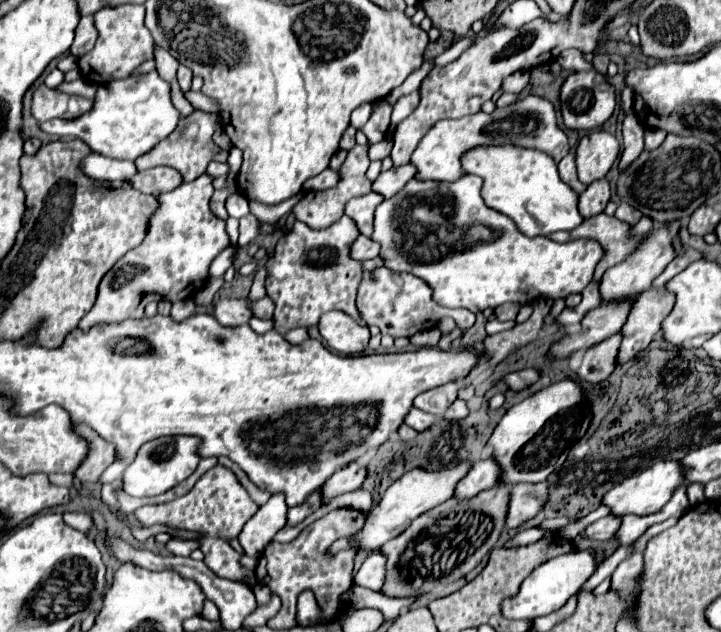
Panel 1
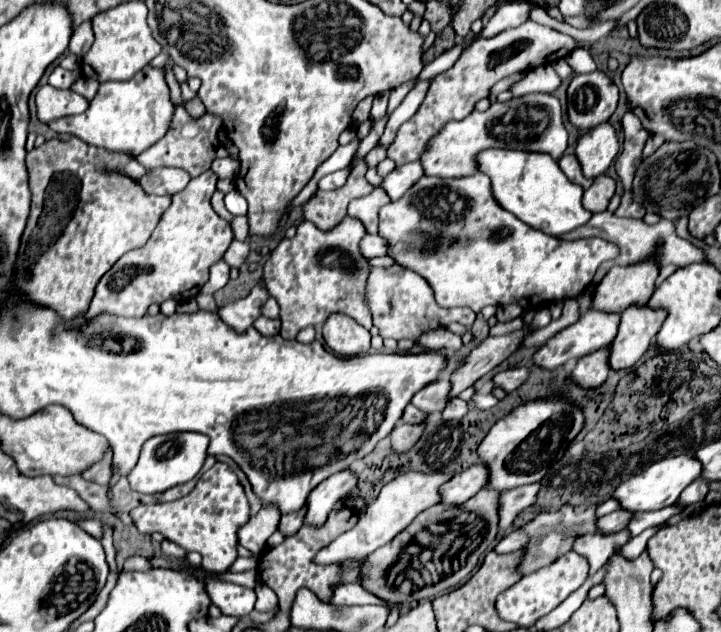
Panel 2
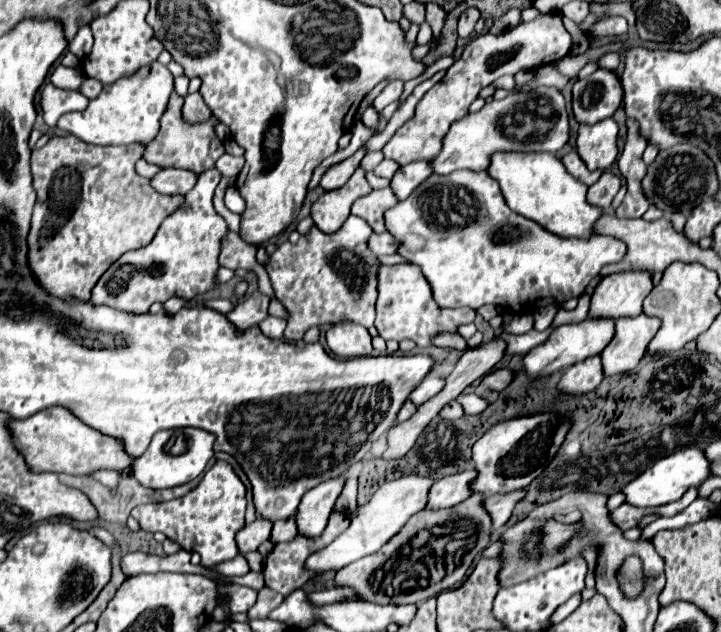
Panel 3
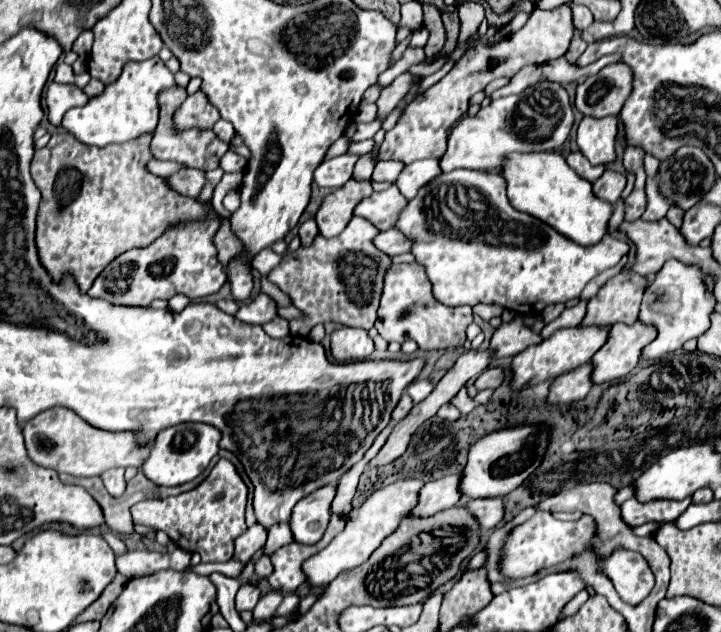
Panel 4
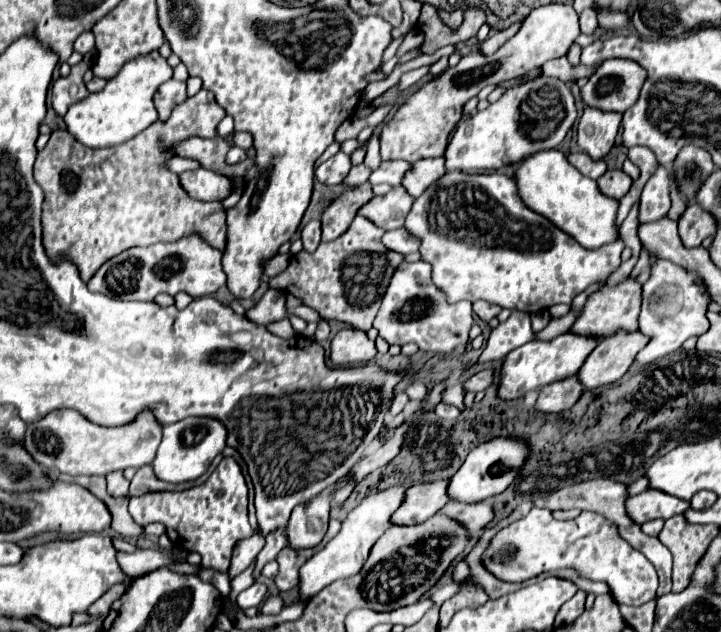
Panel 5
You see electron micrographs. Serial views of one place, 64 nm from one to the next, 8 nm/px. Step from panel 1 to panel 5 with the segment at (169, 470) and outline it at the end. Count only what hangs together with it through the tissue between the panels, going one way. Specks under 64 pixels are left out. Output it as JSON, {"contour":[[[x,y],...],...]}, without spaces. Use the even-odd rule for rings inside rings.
{"contour":[[[192,416],[188,420],[180,420],[180,424],[164,426],[164,438],[158,448],[156,460],[152,462],[156,476],[166,482],[196,480],[208,470],[210,462],[226,448],[226,438],[228,430],[224,430],[224,424],[206,416]]]}

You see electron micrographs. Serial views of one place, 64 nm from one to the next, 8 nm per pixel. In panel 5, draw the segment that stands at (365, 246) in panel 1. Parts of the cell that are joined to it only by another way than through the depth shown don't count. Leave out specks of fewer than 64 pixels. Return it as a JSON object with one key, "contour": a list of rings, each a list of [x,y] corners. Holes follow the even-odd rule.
{"contour":[[[398,228],[398,230],[390,230],[382,236],[382,242],[386,248],[400,252],[400,254],[410,254],[410,252],[418,252],[420,248],[420,240],[416,240],[416,236],[412,236],[406,228]]]}

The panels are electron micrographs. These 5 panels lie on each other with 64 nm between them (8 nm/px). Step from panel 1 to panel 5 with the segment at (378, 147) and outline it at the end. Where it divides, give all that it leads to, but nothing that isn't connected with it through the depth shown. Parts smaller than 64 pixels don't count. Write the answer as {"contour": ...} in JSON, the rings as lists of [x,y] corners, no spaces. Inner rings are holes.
{"contour":[[[362,164],[362,166],[354,166],[354,168],[348,172],[348,176],[344,178],[342,186],[352,188],[352,186],[356,186],[356,184],[366,182],[366,180],[368,180],[368,176],[370,176],[370,170],[368,170],[364,164]]]}

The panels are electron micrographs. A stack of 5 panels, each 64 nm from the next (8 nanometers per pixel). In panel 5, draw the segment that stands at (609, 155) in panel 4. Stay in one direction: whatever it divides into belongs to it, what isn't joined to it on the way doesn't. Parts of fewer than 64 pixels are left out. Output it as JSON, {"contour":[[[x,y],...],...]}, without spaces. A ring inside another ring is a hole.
{"contour":[[[584,108],[578,124],[578,146],[594,160],[602,160],[614,146],[622,114]]]}

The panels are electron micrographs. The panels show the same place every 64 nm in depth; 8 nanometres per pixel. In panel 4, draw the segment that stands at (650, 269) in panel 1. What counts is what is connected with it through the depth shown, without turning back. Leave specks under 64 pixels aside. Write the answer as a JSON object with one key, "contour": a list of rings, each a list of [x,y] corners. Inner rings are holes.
{"contour":[[[636,272],[616,274],[610,278],[600,292],[588,300],[586,316],[580,326],[606,326],[612,324],[634,324],[638,320],[638,310],[642,294],[648,282]]]}

